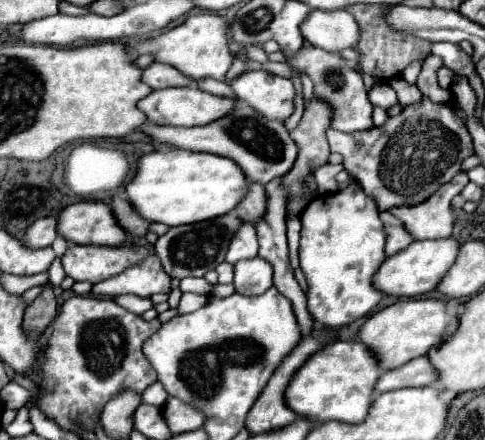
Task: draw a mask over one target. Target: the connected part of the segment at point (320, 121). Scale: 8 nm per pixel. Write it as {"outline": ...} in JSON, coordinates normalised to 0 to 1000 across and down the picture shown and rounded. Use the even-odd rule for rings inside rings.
{"outline":[[[643,223],[639,232],[631,232],[631,245],[627,245],[627,259],[623,259],[623,273],[619,282],[598,300],[598,314],[610,323],[614,332],[614,359],[602,377],[602,386],[586,400],[586,418],[594,423],[594,436],[598,436],[598,455],[594,455],[594,486],[619,486],[627,477],[627,468],[639,459],[639,445],[623,432],[623,405],[635,395],[635,391],[647,391],[647,382],[664,377],[676,368],[676,355],[680,355],[680,341],[676,341],[676,318],[672,318],[672,300],[680,295],[680,282],[685,282],[685,264],[689,264],[689,250],[680,236],[672,236],[672,227],[660,227],[660,223]]]}

